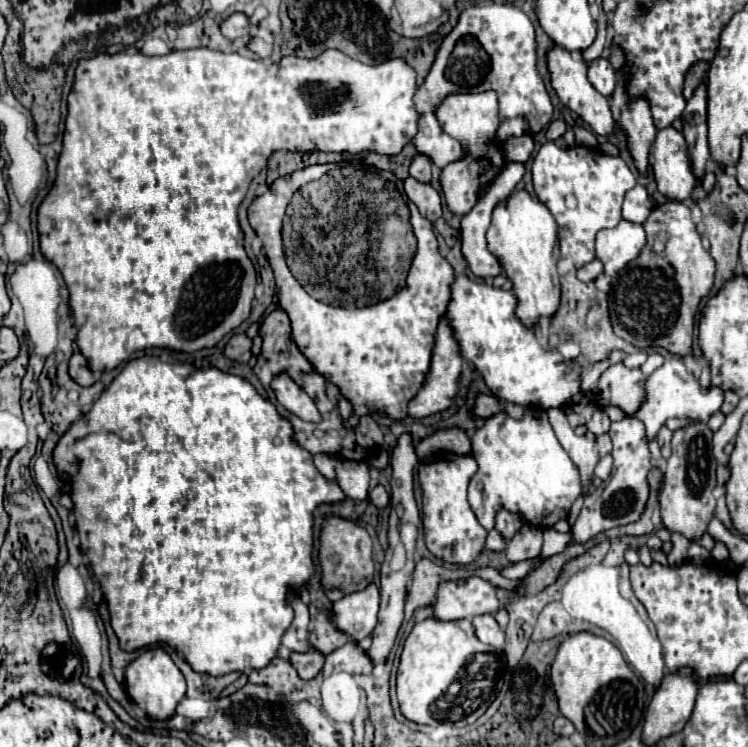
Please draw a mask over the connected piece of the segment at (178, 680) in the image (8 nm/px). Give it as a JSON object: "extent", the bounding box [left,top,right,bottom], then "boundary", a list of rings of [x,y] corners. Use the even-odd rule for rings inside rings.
{"extent":[126,648,186,720],"boundary":[[[152,648],[140,654],[126,668],[126,692],[128,696],[146,712],[150,720],[168,720],[178,702],[186,696],[186,684],[182,672],[176,668],[172,658],[162,648]]]}

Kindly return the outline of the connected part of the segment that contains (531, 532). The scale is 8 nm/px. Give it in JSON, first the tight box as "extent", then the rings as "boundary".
{"extent":[506,524,542,562],"boundary":[[[524,524],[516,536],[506,544],[506,556],[510,562],[530,560],[540,554],[542,548],[542,530],[532,524]]]}

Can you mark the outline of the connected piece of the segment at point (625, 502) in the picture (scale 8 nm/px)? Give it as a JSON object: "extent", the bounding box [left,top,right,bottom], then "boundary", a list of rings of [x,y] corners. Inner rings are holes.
{"extent":[570,418,652,544],"boundary":[[[624,418],[620,422],[612,422],[608,434],[610,434],[612,446],[614,446],[612,448],[614,466],[612,466],[610,478],[606,482],[602,482],[602,486],[596,488],[592,492],[592,496],[584,498],[580,516],[570,528],[570,534],[572,534],[570,544],[584,544],[600,532],[636,522],[646,508],[646,500],[648,500],[648,492],[650,492],[648,484],[646,484],[646,474],[652,468],[652,460],[650,460],[648,440],[644,436],[644,424],[640,424],[640,420],[636,420],[636,418]]]}

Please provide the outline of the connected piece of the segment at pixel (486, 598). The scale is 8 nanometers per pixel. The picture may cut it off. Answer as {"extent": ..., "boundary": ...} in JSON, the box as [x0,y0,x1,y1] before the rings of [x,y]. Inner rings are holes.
{"extent":[432,576,500,620],"boundary":[[[470,576],[440,584],[432,608],[436,620],[460,620],[478,614],[494,614],[500,604],[492,584],[478,576]]]}

